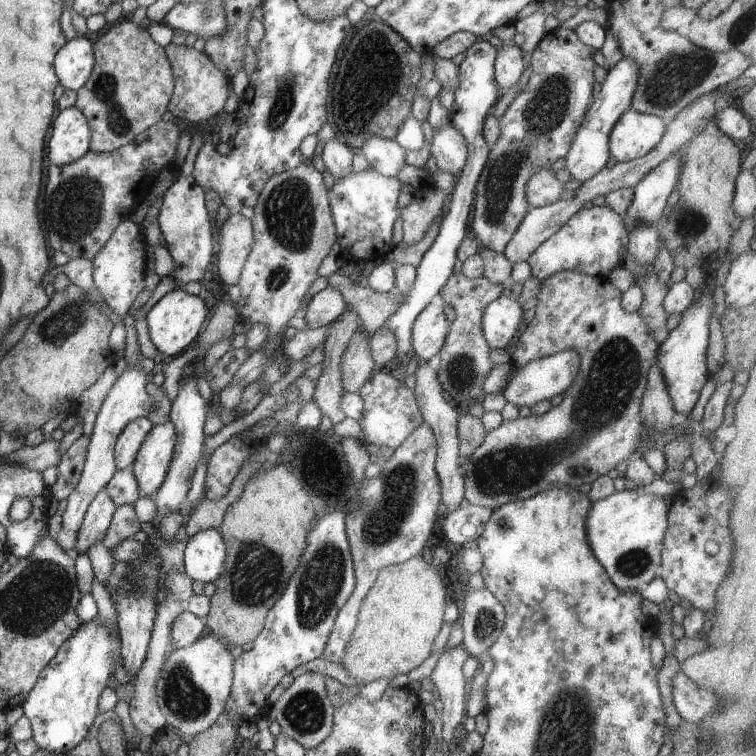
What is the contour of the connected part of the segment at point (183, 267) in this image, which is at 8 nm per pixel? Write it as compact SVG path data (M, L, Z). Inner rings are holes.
M200 135L192 137L184 161L177 168L178 177L162 194L161 206L158 208L156 220L160 226L161 243L169 251L173 260L173 268L167 273L175 280L175 287L180 288L187 282L197 281L205 274L211 258L213 258L213 245L211 241L212 230L209 226L209 214L203 203L203 191L193 178L193 162L197 150L204 140Z

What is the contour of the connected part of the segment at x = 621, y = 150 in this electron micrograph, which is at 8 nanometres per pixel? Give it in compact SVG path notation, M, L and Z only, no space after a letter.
M629 108L609 132L608 152L616 162L643 156L661 140L665 128L666 124L659 116L635 112Z

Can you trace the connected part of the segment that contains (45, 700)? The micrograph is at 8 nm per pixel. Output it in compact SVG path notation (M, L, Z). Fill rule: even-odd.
M97 615L89 622L81 622L75 632L59 644L21 705L23 715L31 725L31 738L39 748L52 753L66 753L85 738L99 712L99 694L109 685L111 672L122 666L119 649L117 630L99 623Z

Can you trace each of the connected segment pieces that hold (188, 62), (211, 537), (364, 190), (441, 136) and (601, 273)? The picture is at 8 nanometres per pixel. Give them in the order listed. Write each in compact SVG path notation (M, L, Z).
M169 43L164 46L164 51L173 74L173 92L167 103L167 110L175 118L187 122L188 126L199 126L221 112L229 96L229 78L213 66L213 62L203 51L197 51L191 46Z
M214 528L190 536L183 550L184 573L192 580L205 584L213 582L223 570L226 546L221 533Z
M373 169L352 172L334 180L328 193L328 202L335 228L336 242L344 262L381 260L391 245L391 226L398 217L397 196L403 184L396 178L387 178Z
M449 124L433 130L429 142L430 155L435 158L437 170L458 175L467 162L467 148L463 136Z
M605 204L580 208L571 218L567 219L555 234L547 237L529 256L527 264L533 278L543 282L555 272L577 272L593 277L606 278L608 273L619 266L618 262L627 252L628 229L622 216L613 212Z

